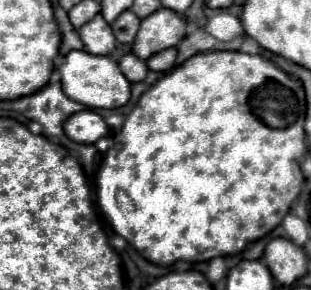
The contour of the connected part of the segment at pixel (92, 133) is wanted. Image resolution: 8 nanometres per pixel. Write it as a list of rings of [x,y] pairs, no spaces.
[[[84,109],[68,117],[64,131],[76,143],[96,143],[100,137],[108,133],[108,125],[104,123],[104,119],[98,113]]]

